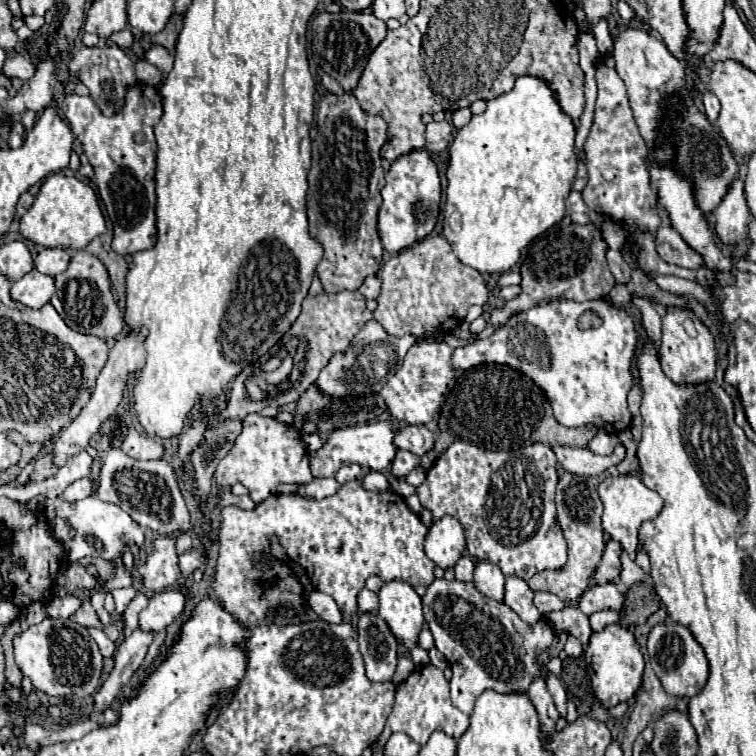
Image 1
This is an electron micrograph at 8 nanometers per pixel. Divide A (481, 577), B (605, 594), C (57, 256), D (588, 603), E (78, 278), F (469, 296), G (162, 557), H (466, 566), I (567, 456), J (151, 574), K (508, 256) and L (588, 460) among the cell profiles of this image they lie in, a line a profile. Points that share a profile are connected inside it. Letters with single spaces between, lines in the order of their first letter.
A
B D
C
E
F
G J
H
I L
K

